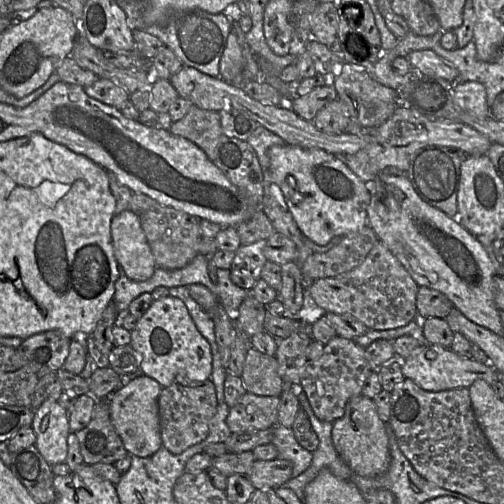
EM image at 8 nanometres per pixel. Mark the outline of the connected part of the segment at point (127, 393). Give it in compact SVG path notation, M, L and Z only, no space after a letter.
M142 375L118 388L108 398L111 422L129 455L145 458L162 447L158 408L162 388L156 380Z

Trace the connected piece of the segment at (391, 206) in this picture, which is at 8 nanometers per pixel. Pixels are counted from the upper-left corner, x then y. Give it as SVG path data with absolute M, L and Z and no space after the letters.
M379 172L373 181L365 184L371 195L367 208L368 226L413 280L419 286L446 295L468 320L503 335L493 292L496 271L477 238L457 220L421 199L406 177Z

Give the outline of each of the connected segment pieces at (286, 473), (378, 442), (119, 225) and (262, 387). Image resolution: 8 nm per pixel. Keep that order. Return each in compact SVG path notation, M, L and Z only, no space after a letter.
M284 459L255 461L245 475L255 489L273 489L292 478L292 463Z
M361 394L348 401L343 416L333 423L332 441L339 456L357 475L373 478L387 472L391 461L389 438L373 399Z
M130 209L115 214L111 237L116 260L126 276L134 281L149 279L157 266L139 217Z
M253 347L247 350L241 379L246 391L258 396L279 397L283 392L276 357L261 353Z

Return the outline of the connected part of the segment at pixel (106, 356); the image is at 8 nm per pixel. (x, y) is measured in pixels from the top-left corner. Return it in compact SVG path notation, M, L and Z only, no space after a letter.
M110 303L102 313L95 329L88 334L87 352L98 368L109 367L110 354L115 347L112 341L112 329L116 325L118 311Z

